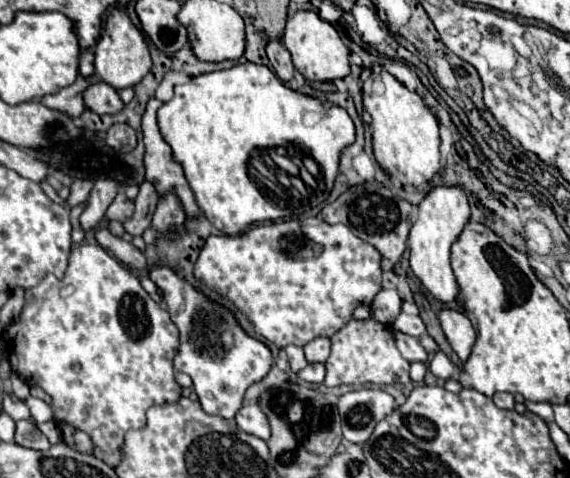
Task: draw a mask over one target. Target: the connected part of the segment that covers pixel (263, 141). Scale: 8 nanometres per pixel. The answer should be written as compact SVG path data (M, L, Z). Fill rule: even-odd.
M250 63L176 85L174 97L158 109L158 127L162 139L172 147L172 159L182 165L200 211L226 235L238 235L252 223L282 219L284 213L286 217L312 215L330 195L340 151L354 141L354 123L346 109L328 109L318 99L286 87L268 67ZM300 141L318 143L318 167L324 181L314 179L314 187L302 187L296 177L280 171L270 159L272 147Z

